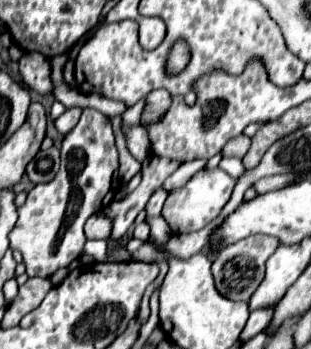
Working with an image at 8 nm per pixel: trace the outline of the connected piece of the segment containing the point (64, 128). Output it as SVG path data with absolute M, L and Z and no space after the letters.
M68 108L68 110L66 110L66 112L64 112L56 122L54 122L56 128L58 128L58 132L60 132L60 134L68 134L68 132L78 124L80 112L82 112L80 108L72 108L72 110Z

